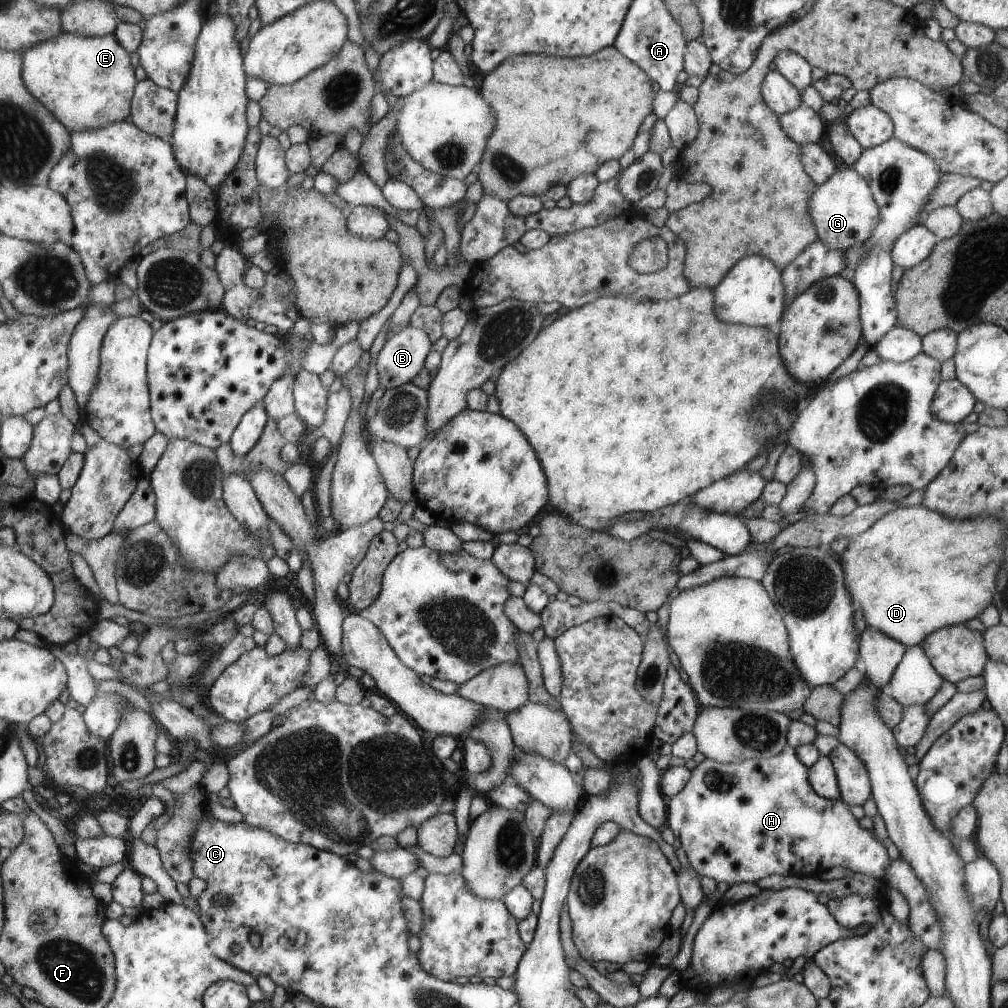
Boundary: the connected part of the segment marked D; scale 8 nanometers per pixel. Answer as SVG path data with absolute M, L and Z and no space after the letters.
M918 505L895 509L878 518L865 532L850 538L839 562L845 574L846 591L854 608L860 608L867 628L910 648L944 626L966 624L992 603L996 566L1002 562L1004 538L1003 525L993 517L948 519Z

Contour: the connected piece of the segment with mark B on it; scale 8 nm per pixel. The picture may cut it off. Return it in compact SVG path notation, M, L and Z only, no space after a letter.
M409 324L394 334L385 342L376 358L379 384L393 389L410 383L425 368L432 345L424 330Z

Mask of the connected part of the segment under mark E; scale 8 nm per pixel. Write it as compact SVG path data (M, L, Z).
M64 31L60 36L56 38L50 38L50 40L44 40L36 46L32 46L28 52L25 52L24 63L24 79L29 90L45 105L53 111L53 114L57 115L57 118L69 128L72 134L76 131L86 130L98 130L103 127L109 126L111 123L117 121L127 121L132 113L132 99L136 93L136 76L134 76L134 66L130 62L130 52L126 50L126 47L118 40L116 33L109 34L108 36L80 36L80 34L72 34L71 32Z

